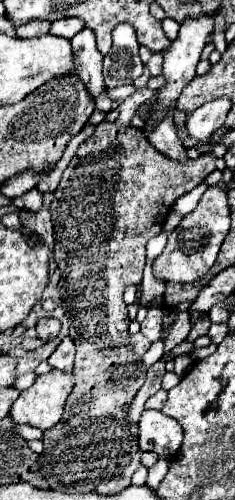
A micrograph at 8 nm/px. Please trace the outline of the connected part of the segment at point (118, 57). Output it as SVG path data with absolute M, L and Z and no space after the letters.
M118 25L110 53L104 57L104 81L106 87L132 85L144 71L144 63L138 55L136 33L130 25Z

